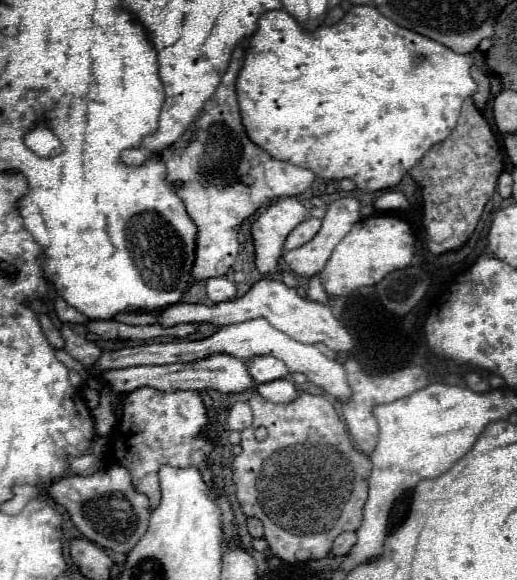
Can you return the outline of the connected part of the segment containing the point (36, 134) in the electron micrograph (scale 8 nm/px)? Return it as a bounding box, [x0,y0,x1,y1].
[24,124,60,158]

